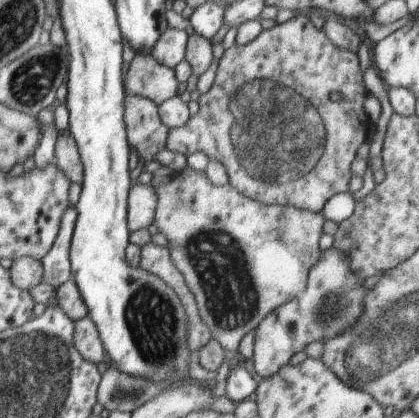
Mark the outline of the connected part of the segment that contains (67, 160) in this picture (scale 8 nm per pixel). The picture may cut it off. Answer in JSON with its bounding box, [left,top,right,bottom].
[54,130,83,205]

